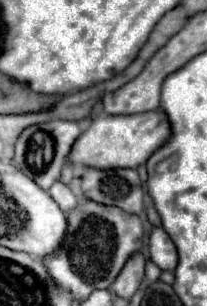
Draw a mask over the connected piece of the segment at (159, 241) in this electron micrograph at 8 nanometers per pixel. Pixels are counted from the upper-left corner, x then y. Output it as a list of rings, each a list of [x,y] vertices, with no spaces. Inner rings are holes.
[[[154,229],[150,235],[150,259],[162,271],[174,271],[178,265],[178,253],[164,229]]]

